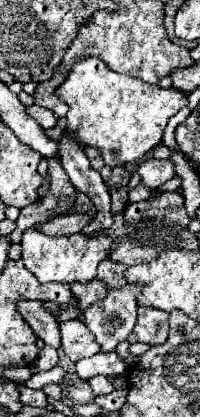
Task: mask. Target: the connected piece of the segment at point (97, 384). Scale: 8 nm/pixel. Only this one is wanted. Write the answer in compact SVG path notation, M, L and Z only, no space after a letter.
M96 375L96 377L92 377L88 383L90 383L94 395L106 395L106 393L112 393L112 391L114 391L110 379L104 377L104 375Z

